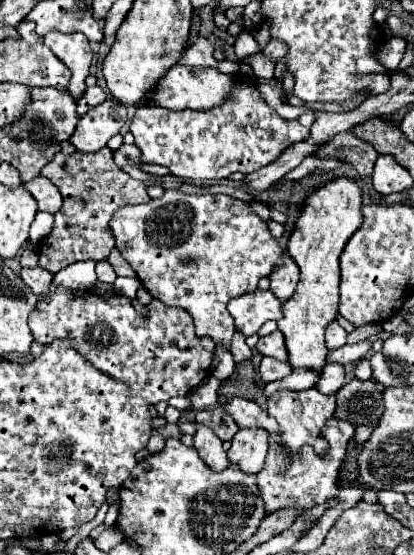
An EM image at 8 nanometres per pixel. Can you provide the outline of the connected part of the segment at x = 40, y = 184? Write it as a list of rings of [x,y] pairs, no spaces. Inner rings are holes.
[[[37,176],[31,182],[23,182],[23,188],[37,200],[41,212],[55,214],[63,204],[63,198],[61,198],[59,190],[55,188],[55,184],[51,184],[51,180],[47,180],[43,176]]]

